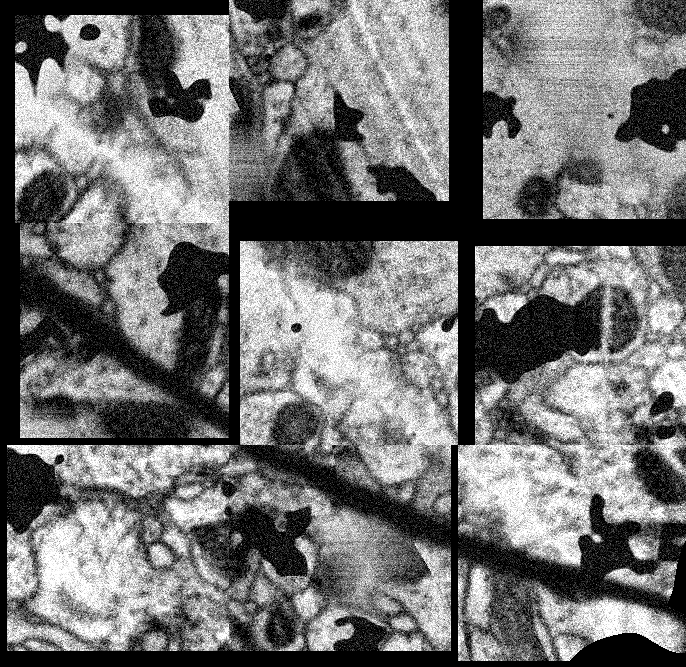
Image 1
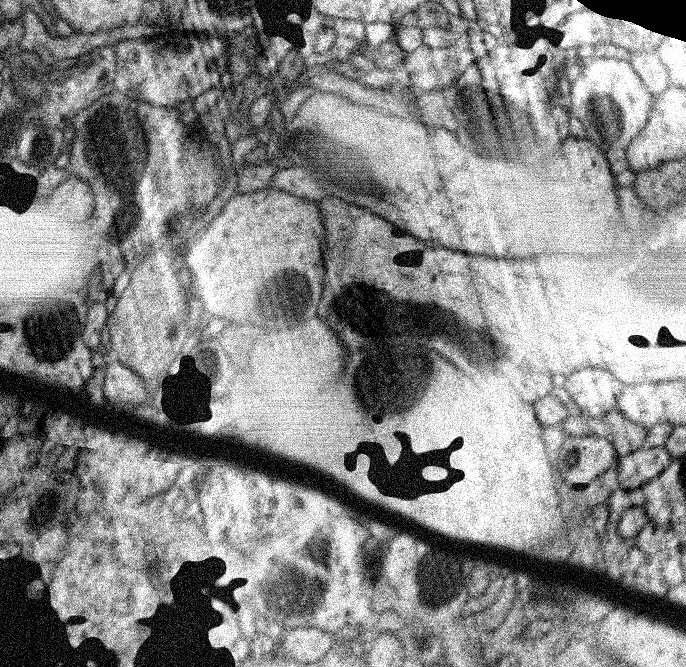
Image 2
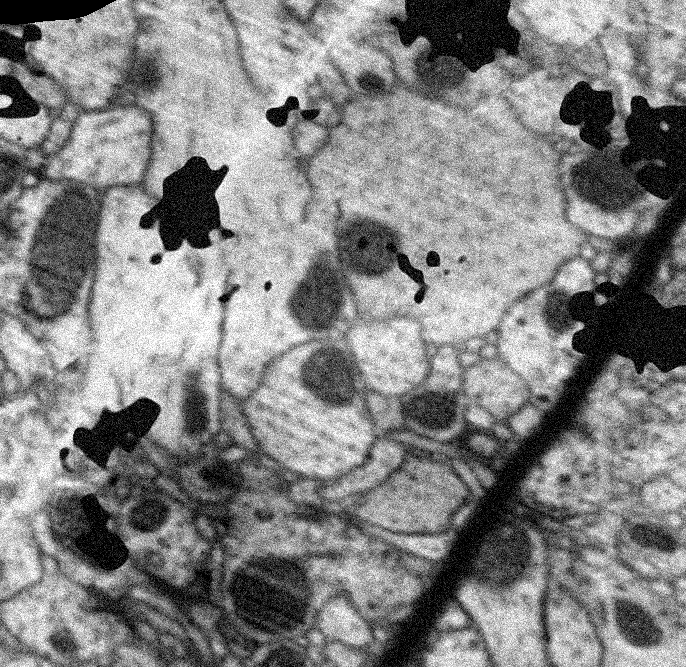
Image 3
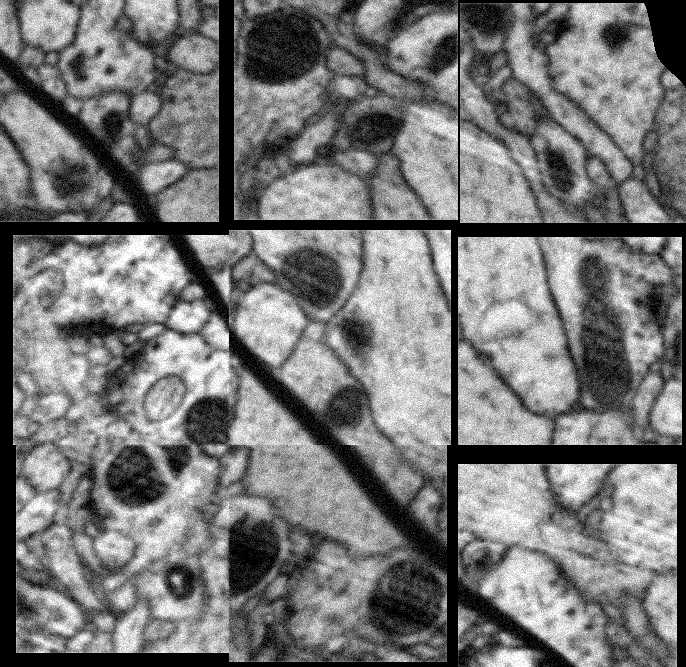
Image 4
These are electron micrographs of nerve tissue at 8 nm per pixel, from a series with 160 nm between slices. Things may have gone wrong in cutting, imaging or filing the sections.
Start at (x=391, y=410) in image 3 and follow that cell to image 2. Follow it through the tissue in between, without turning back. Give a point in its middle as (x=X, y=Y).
(x=237, y=339)

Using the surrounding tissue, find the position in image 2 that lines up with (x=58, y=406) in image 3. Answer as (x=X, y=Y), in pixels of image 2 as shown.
(x=361, y=35)

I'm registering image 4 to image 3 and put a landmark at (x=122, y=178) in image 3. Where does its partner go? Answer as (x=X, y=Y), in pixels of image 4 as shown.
(x=577, y=415)

